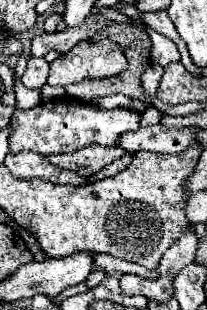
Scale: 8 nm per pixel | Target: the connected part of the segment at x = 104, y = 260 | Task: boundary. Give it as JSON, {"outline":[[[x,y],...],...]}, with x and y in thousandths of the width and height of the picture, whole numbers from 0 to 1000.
{"outline":[[[454,819],[449,832],[459,861],[502,868],[517,881],[556,874],[580,874],[585,881],[638,877],[691,897],[734,903],[758,900],[768,890],[754,874],[729,874],[662,848],[614,845],[522,819]]]}

